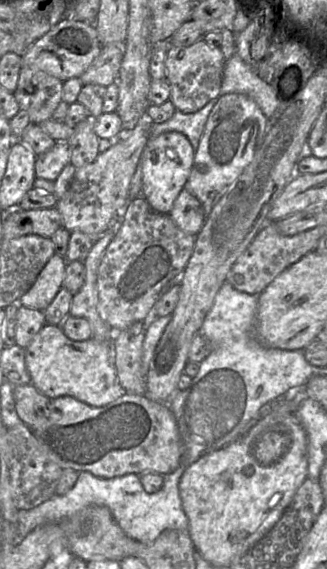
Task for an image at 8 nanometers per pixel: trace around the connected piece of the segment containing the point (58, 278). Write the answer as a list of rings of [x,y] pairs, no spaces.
[[[54,254],[40,272],[32,287],[18,300],[18,304],[44,311],[63,287],[66,264],[65,258]]]

